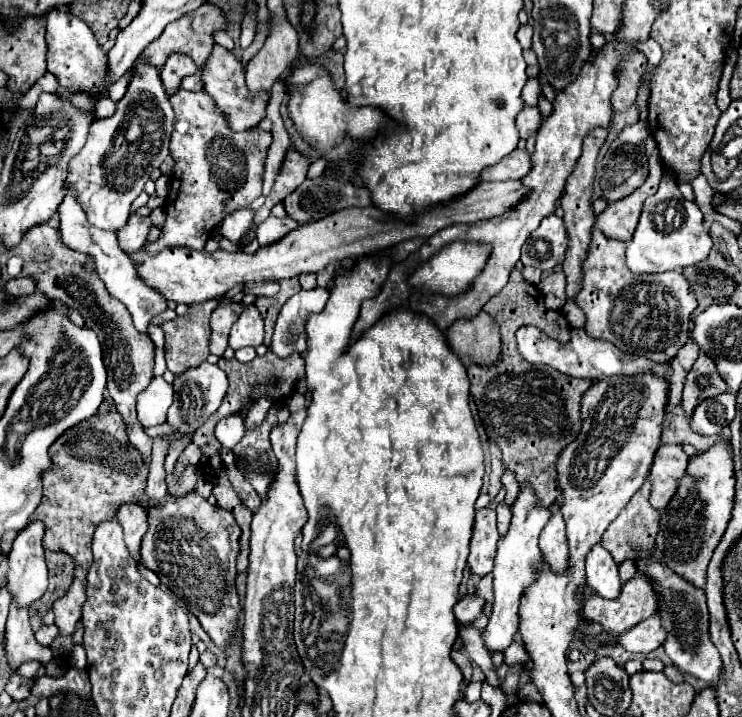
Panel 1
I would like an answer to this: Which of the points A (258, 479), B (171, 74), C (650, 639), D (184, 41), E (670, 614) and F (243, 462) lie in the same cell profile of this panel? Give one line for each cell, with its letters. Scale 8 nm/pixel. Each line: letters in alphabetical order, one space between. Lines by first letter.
A F
B
C
D
E

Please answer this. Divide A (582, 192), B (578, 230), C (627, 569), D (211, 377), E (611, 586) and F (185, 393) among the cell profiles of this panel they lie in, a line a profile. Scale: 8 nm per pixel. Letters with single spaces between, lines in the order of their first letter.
A B
C
D F
E

